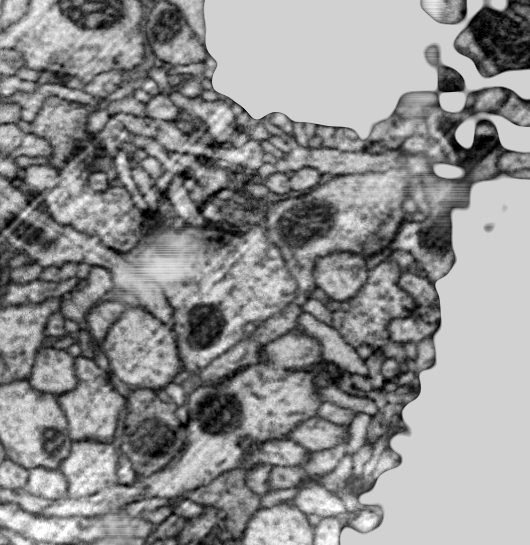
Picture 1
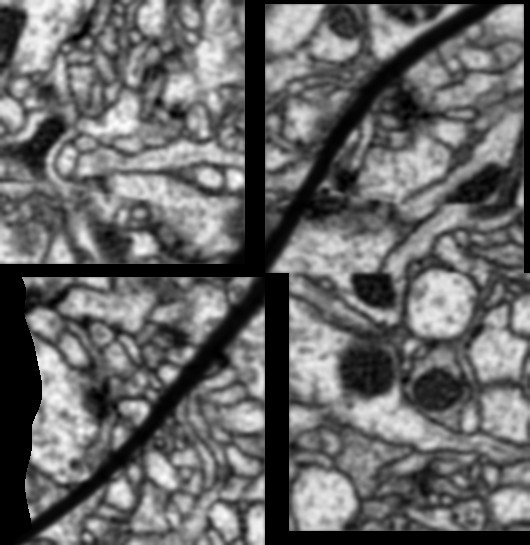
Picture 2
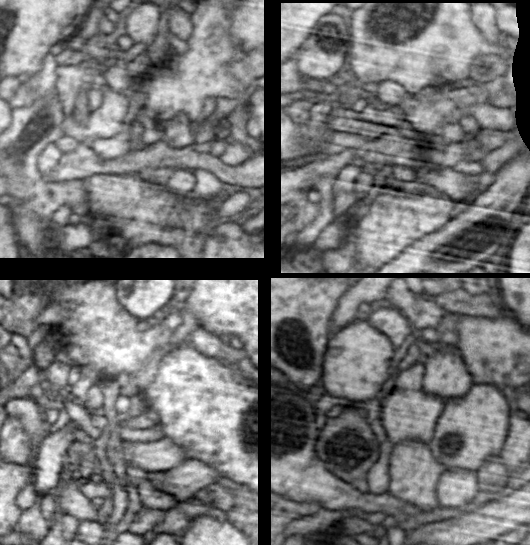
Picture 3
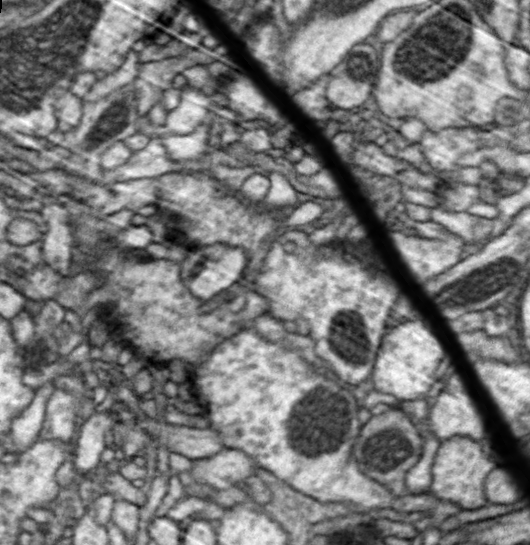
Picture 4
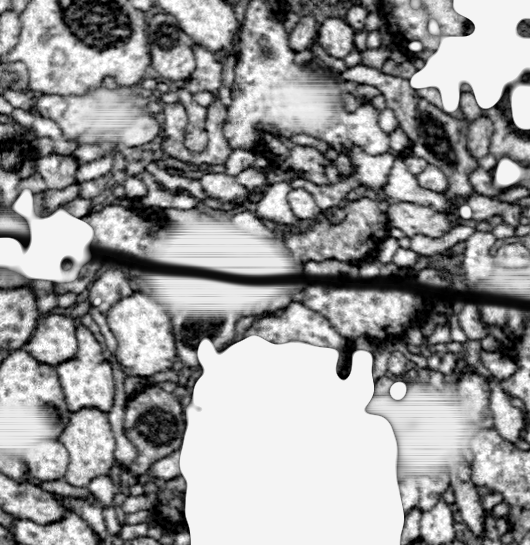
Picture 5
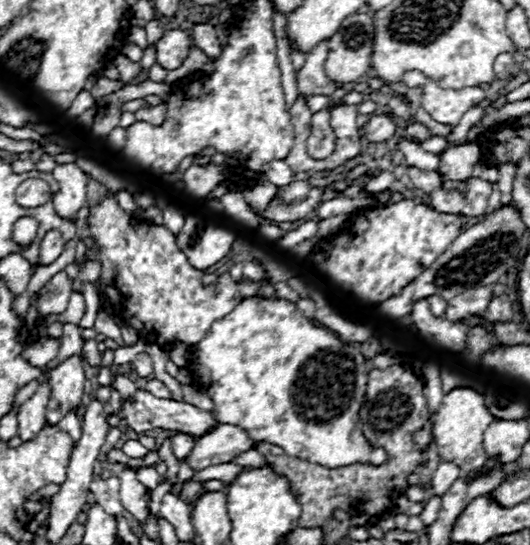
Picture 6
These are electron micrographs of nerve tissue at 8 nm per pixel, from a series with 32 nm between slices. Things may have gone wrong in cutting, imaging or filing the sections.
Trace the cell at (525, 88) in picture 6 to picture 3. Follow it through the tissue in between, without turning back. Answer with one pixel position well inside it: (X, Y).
(504, 100)

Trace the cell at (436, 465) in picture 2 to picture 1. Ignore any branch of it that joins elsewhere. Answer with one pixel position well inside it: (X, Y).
(158, 515)

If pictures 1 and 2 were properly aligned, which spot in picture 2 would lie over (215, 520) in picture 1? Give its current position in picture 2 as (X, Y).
(384, 479)

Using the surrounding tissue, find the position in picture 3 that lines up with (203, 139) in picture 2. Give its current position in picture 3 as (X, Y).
(181, 144)

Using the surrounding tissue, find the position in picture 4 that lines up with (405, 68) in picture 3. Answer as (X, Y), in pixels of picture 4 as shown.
(430, 106)

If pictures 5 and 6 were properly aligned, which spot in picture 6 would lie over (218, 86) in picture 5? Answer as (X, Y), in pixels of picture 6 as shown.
(297, 92)

